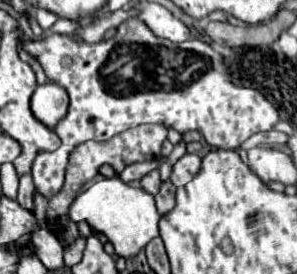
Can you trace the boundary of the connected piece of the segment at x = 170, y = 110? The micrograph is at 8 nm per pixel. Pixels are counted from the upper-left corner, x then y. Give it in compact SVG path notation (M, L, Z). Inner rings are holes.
M140 19L124 21L112 39L100 41L96 45L74 41L68 35L56 35L56 33L46 35L42 41L22 39L22 43L24 49L40 61L46 77L62 85L70 95L68 115L54 129L62 145L52 153L40 153L32 165L32 179L36 185L36 193L48 199L56 195L64 185L64 173L70 153L76 149L76 145L86 143L90 139L108 141L110 137L126 129L138 127L142 123L160 123L176 129L178 133L198 131L204 137L204 141L214 149L238 149L248 137L252 137L254 133L270 131L280 121L278 109L258 89L240 87L232 83L232 73L224 57L212 45L200 39L190 39L180 45L164 41L156 37L148 29L148 25Z

